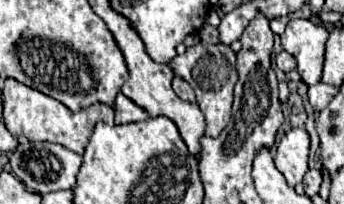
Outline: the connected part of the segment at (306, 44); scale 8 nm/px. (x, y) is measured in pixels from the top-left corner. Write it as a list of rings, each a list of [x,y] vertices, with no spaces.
[[[290,20],[282,36],[282,46],[298,62],[296,70],[302,80],[312,86],[322,78],[324,44],[328,40],[328,30],[310,20]]]

